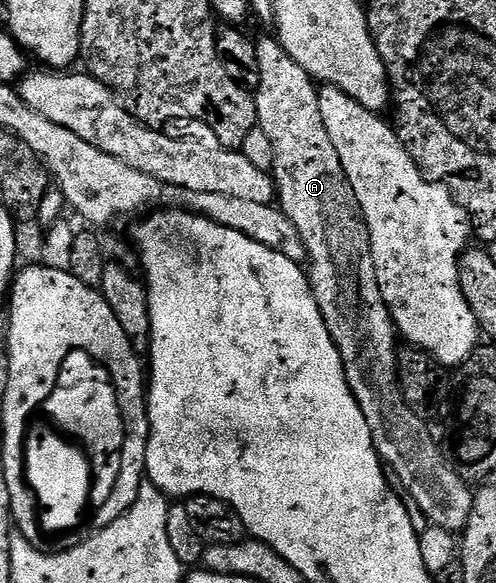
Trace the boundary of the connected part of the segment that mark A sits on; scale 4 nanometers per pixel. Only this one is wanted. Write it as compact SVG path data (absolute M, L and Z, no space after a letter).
M275 35L259 37L256 40L256 49L258 70L262 70L260 84L254 90L256 119L258 127L266 130L270 142L274 142L274 166L271 175L276 182L278 206L284 211L286 218L290 218L290 222L298 226L298 234L304 240L304 248L308 252L307 263L312 264L312 272L310 268L307 273L308 283L311 284L314 298L322 310L322 318L330 330L330 338L334 346L338 346L338 354L346 370L346 382L358 406L362 406L362 414L366 414L376 453L390 469L391 475L400 479L399 487L406 496L408 491L407 499L420 507L421 514L428 519L427 523L431 527L453 534L463 533L470 518L474 492L473 489L468 489L471 488L469 481L463 480L456 473L445 449L436 445L431 430L424 425L427 424L425 417L419 416L410 407L400 389L396 325L392 323L392 316L382 298L382 290L378 290L378 274L374 270L370 234L358 206L358 198L354 198L354 186L350 186L350 178L346 178L346 170L342 170L338 150L334 150L334 142L330 142L330 134L326 134L326 125L322 123L322 114L318 110L320 93L317 81L313 80L310 74L306 74L306 70L302 70L302 66L298 66L298 62L294 62L290 54L286 54Z

